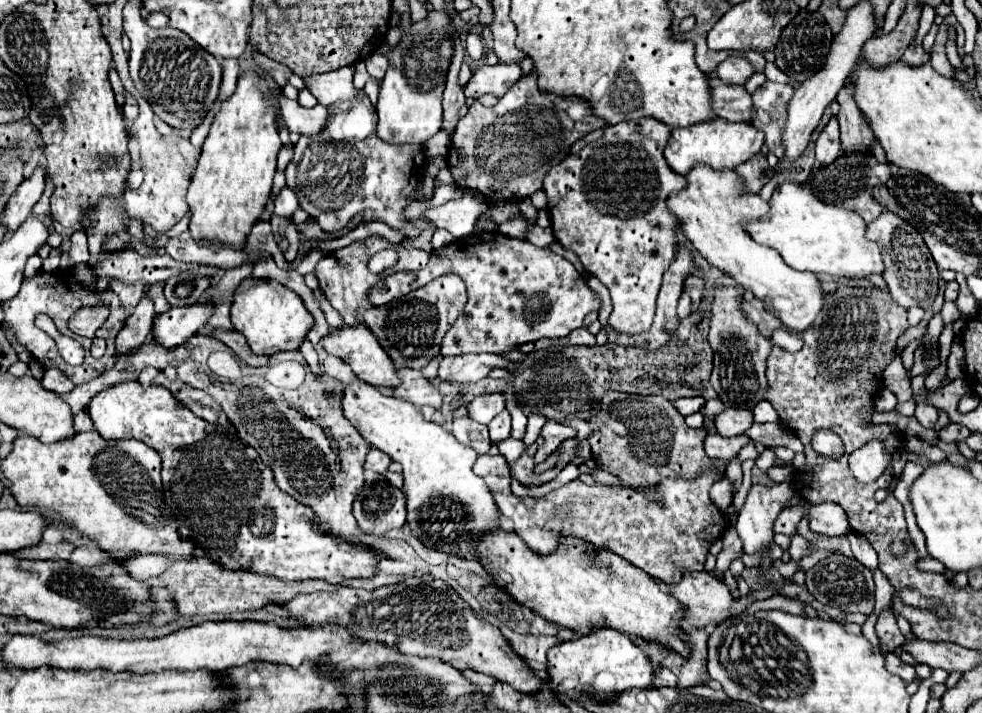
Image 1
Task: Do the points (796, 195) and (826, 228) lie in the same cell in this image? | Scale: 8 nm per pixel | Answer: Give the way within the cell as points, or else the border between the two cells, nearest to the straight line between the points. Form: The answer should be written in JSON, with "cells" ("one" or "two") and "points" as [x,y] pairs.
{"cells":"one","points":[[817,224]]}

